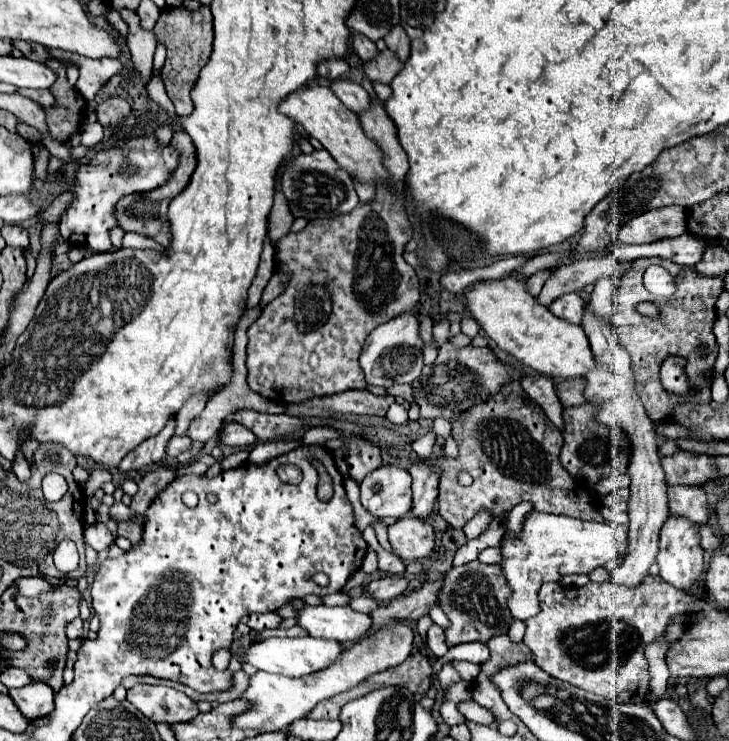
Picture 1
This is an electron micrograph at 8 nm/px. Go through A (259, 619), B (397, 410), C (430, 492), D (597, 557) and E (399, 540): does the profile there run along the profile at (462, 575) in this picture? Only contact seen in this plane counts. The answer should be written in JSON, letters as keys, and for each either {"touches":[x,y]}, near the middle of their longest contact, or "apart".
{"A":"apart","B":"apart","C":"apart","D":{"touches":[509,591]},"E":"apart"}

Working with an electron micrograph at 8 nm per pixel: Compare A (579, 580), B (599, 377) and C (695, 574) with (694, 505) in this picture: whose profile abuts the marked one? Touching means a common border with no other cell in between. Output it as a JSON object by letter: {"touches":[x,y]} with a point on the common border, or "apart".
{"A":"apart","B":{"touches":[667,501]},"C":{"touches":[684,516]}}

